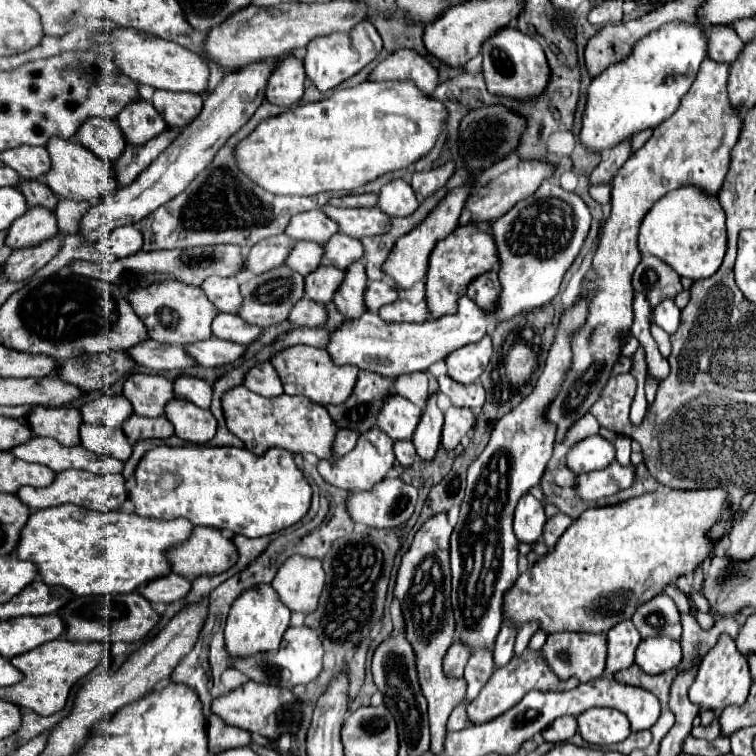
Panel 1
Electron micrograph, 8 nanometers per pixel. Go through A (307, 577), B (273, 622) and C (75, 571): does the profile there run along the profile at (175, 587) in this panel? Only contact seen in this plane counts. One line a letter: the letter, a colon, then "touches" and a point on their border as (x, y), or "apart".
A: apart
B: apart
C: touches (152, 579)

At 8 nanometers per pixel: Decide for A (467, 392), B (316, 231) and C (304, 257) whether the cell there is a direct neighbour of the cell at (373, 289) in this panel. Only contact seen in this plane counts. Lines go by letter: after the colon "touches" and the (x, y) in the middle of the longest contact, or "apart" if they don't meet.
A: apart
B: apart
C: apart

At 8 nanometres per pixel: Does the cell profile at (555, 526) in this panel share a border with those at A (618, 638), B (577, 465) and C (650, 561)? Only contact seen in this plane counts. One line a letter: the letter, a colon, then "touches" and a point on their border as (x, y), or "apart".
A: apart
B: apart
C: touches (560, 535)

